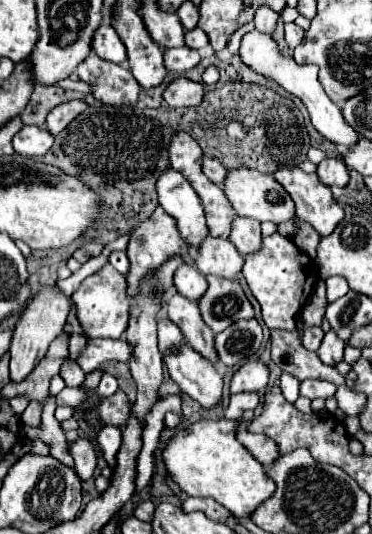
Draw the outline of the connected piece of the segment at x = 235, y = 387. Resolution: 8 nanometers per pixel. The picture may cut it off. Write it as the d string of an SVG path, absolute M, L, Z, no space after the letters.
M262 359L248 361L242 365L230 383L230 393L240 393L240 391L262 391L268 385L270 369Z

